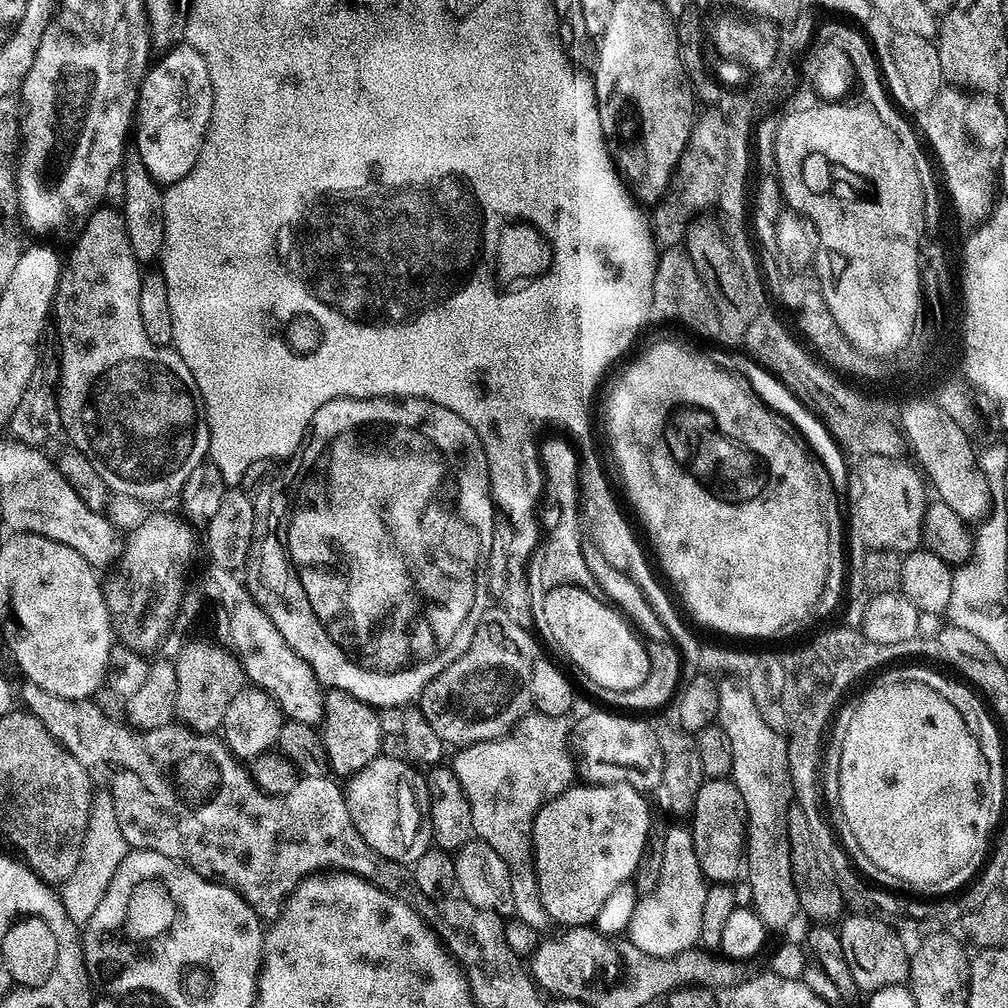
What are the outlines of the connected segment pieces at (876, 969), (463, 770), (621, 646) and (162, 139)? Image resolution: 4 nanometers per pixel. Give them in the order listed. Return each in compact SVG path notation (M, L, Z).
M847 916L843 917L844 925L839 925L838 931L853 985L857 989L865 988L865 993L871 994L886 986L904 984L908 979L910 952L904 949L899 934L884 920L875 920L872 916Z
M529 714L522 717L505 736L457 747L456 757L450 761L452 773L462 784L462 790L470 802L470 818L475 839L486 842L486 846L490 846L494 854L498 854L502 862L506 862L510 874L510 890L514 897L515 919L524 920L537 930L549 927L550 921L538 894L536 866L532 859L532 823L546 801L560 792L565 792L577 779L578 764L570 747L568 722L563 716Z
M569 584L543 593L542 603L550 640L585 672L588 680L606 686L606 690L634 690L634 686L646 682L652 665L648 661L645 641L611 603Z
M187 42L167 49L161 56L164 57L149 67L140 83L134 117L134 150L156 183L167 186L190 174L202 150L212 117L212 87L210 70L206 70L202 54Z

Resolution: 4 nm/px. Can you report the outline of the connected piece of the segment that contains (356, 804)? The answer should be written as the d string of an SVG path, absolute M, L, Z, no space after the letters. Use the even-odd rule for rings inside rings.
M400 758L397 764L380 764L379 759L371 760L361 772L356 772L346 784L346 799L350 818L354 818L354 826L358 826L358 834L366 838L366 842L382 858L390 858L394 862L411 866L432 844L432 823L430 822L430 806L428 805L428 781L419 776L417 769L407 759Z

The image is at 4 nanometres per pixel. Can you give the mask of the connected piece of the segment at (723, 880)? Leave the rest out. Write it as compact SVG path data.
M731 778L723 780L705 779L704 785L698 790L696 800L690 809L690 827L694 838L694 854L698 854L698 866L702 866L702 874L709 885L735 885L735 880L742 876L746 864L746 845L748 843L748 815L746 802L742 794L738 794L738 786Z

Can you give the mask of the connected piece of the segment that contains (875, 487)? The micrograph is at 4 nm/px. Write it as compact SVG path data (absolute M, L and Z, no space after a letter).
M865 456L857 463L860 464L857 468L851 469L846 491L848 520L852 523L853 534L865 544L865 549L885 548L907 554L921 547L930 492L925 477L906 461L895 456Z

